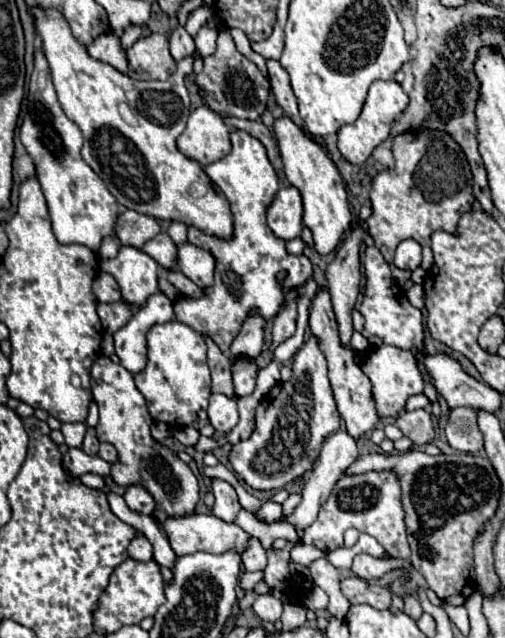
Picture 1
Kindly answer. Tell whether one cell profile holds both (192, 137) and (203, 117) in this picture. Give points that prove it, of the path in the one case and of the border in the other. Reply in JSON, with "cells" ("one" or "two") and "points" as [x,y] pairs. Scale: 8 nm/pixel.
{"cells":"one","points":[[205,127]]}

